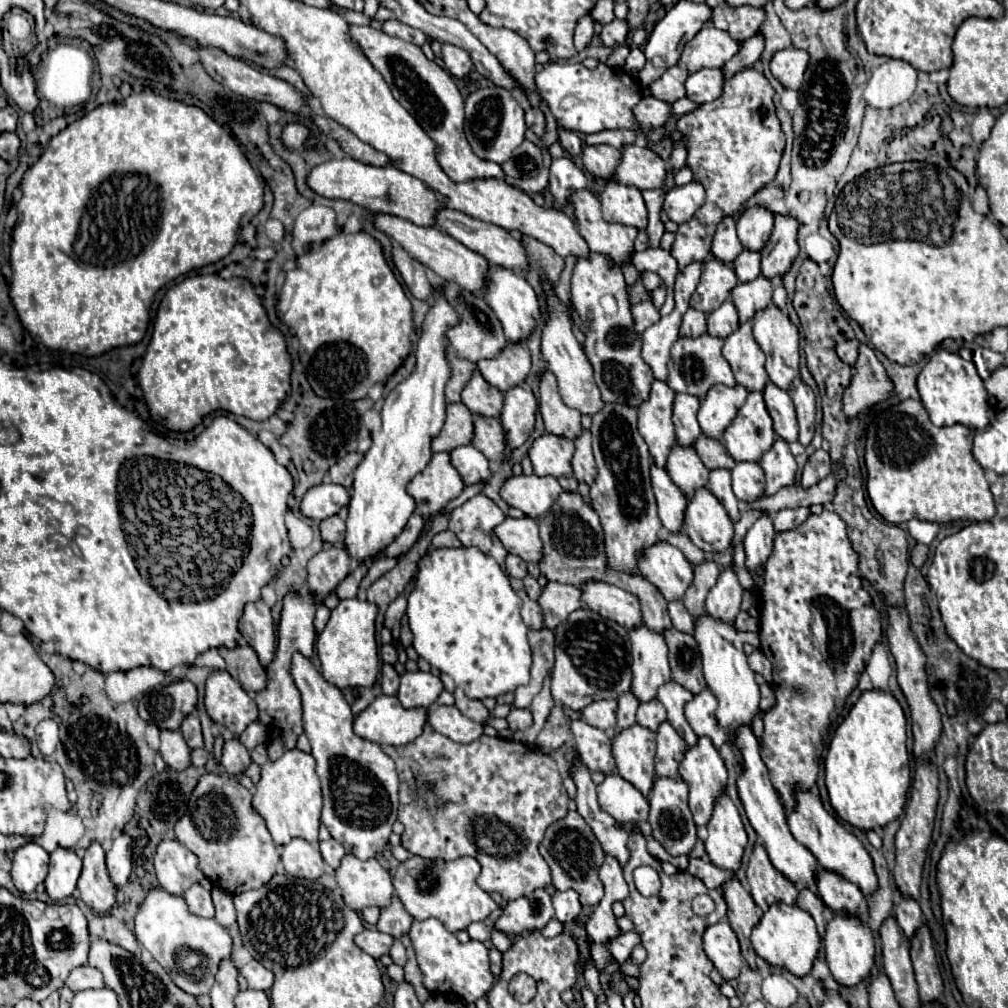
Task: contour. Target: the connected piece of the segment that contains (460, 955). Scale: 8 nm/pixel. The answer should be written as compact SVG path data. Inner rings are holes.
M439 919L413 921L409 929L409 937L413 941L417 963L423 975L423 987L433 995L441 995L449 1001L475 1003L479 997L485 997L493 985L493 975L489 971L487 947L479 941L459 943L457 937L445 929Z

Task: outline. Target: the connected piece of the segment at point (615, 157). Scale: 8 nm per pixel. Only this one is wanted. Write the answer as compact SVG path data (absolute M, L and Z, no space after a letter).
M595 145L583 147L583 165L585 169L599 179L611 179L617 163L621 161L621 151L611 145Z

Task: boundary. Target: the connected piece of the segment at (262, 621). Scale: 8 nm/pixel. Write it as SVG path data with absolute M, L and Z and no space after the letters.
M261 599L245 605L243 615L239 619L239 633L257 651L261 665L267 667L275 657L277 637L271 609Z

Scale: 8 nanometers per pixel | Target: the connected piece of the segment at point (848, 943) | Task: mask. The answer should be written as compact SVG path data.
M835 915L833 921L827 925L825 933L825 959L835 981L845 987L859 985L863 979L869 977L873 969L873 955L875 955L875 945L871 929L865 927L857 917Z

